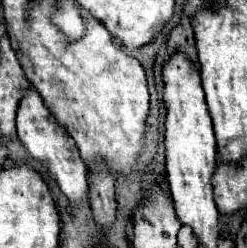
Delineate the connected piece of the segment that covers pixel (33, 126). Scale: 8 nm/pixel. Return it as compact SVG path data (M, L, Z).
M34 87L24 91L24 95L20 97L16 127L18 127L18 139L24 143L24 147L30 151L32 157L40 159L48 167L50 175L58 181L62 193L72 203L80 203L82 199L86 199L88 197L88 171L80 157L80 151L74 139L68 135L66 127L56 123L56 119L52 117L48 107L42 103L42 97L38 95Z

